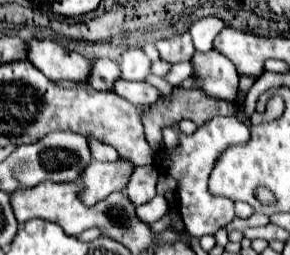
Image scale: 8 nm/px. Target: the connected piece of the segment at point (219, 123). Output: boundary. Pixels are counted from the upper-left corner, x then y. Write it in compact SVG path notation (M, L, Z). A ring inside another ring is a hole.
M235 115L231 117L217 117L207 121L205 125L201 125L193 135L181 135L179 141L179 151L159 151L156 154L155 164L161 169L165 169L173 179L179 181L177 187L177 207L179 213L183 215L185 221L185 229L193 235L193 237L201 237L201 235L215 235L223 225L227 225L229 221L233 221L235 211L233 211L233 201L225 199L225 197L213 197L207 191L207 179L209 173L217 161L217 157L221 155L221 151L225 151L231 145L245 145L249 141L249 127L243 125L241 121L237 121Z

